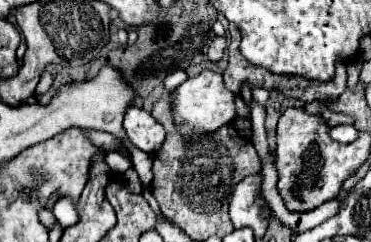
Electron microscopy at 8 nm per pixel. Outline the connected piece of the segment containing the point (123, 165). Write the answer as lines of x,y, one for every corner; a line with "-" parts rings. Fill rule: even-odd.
117,151
108,152
105,161
112,171
119,173
124,173
132,166
130,159
124,157

